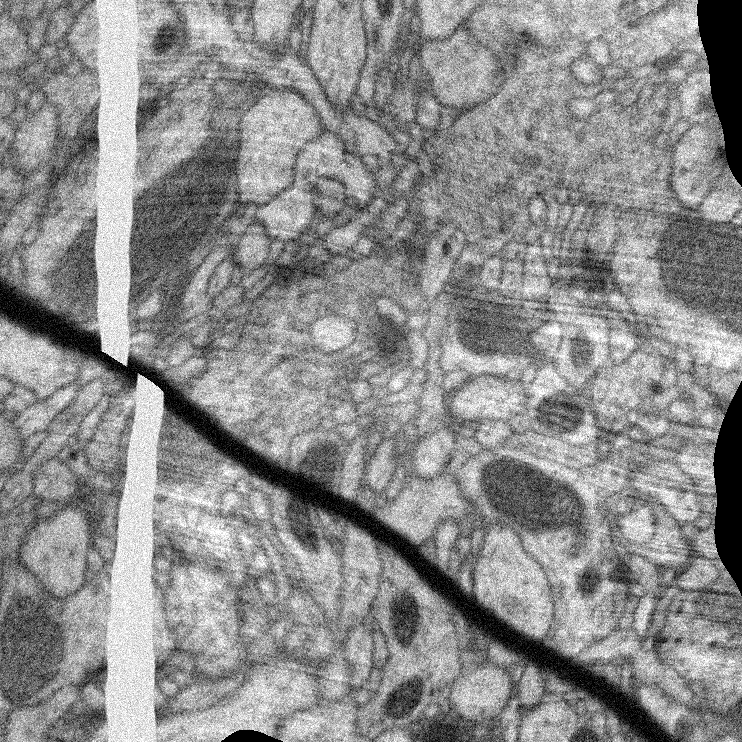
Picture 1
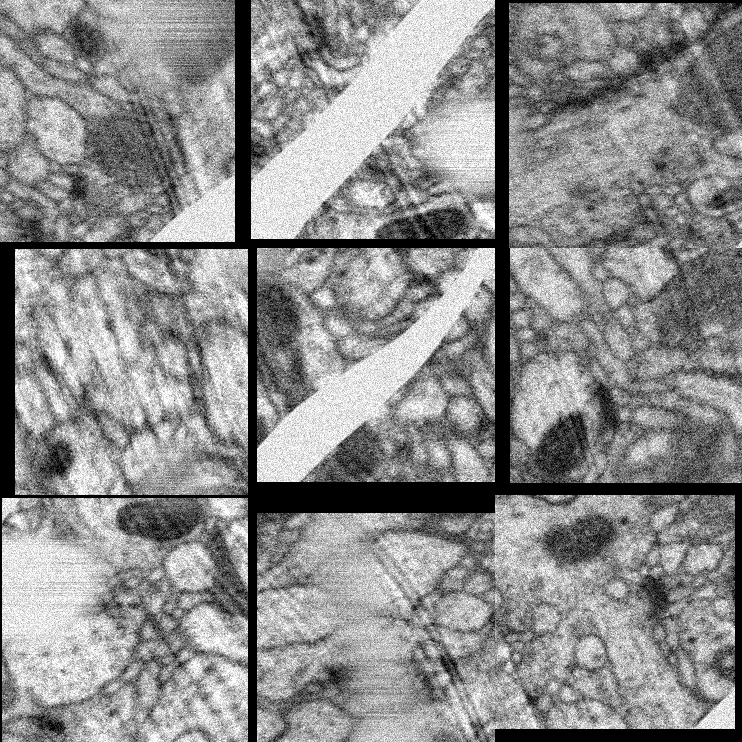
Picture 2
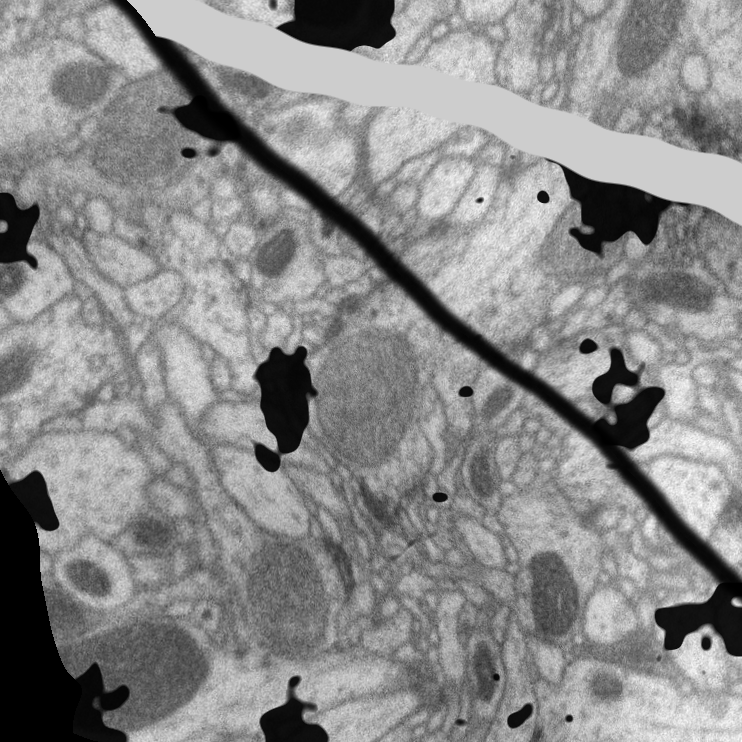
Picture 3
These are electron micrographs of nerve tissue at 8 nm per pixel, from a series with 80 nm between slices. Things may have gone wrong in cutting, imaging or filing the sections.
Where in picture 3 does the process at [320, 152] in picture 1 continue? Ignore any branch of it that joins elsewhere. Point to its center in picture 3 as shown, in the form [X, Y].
[446, 184]

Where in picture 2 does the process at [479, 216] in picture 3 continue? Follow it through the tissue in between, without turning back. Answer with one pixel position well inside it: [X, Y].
[281, 673]

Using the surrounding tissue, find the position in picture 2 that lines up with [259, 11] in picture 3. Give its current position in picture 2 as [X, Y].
[580, 394]

